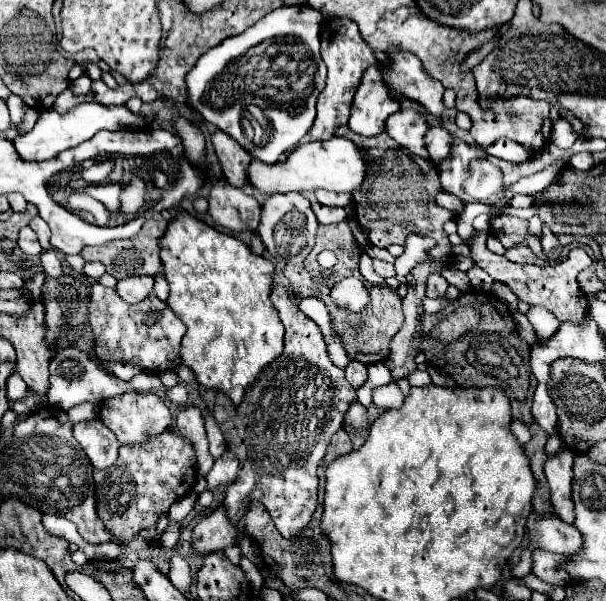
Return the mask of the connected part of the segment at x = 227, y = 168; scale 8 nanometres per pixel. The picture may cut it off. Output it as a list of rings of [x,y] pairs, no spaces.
[[[216,131],[212,135],[212,145],[214,145],[216,157],[222,165],[226,181],[240,189],[254,189],[250,185],[250,179],[246,179],[246,169],[252,161],[250,153],[246,153],[246,149],[242,149],[232,137],[228,137],[222,131]]]

